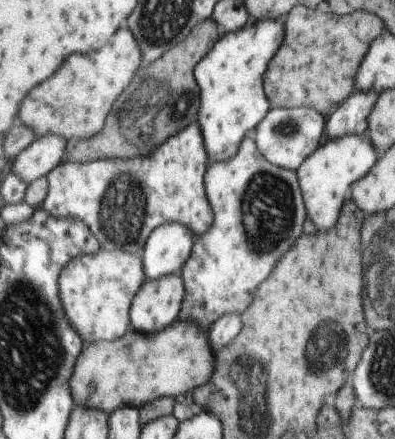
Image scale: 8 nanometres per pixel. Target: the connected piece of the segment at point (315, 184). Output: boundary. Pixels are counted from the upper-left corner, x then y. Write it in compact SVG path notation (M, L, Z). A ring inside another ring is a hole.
M344 135L340 139L326 139L326 145L302 165L302 169L295 169L300 182L302 197L305 199L306 213L310 215L310 221L318 231L326 231L333 228L337 223L338 213L341 213L342 204L348 195L348 187L364 177L376 161L374 147L367 137L354 135Z

